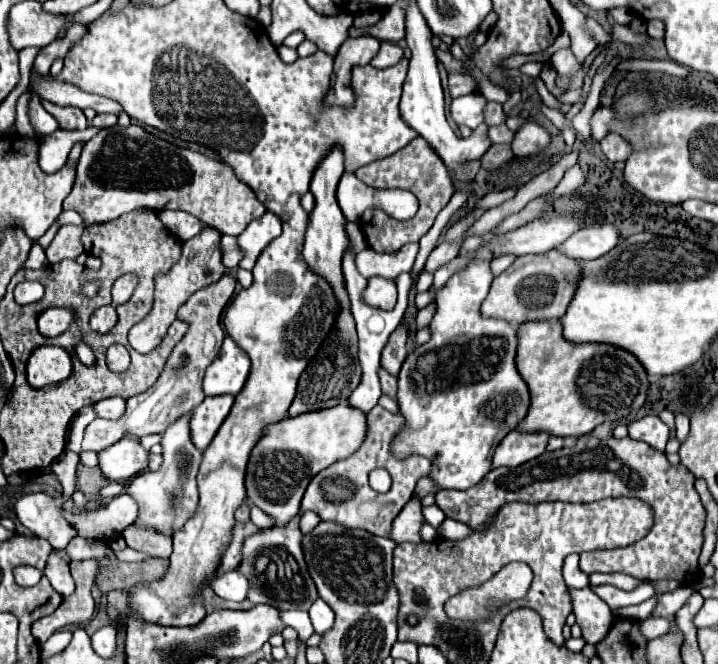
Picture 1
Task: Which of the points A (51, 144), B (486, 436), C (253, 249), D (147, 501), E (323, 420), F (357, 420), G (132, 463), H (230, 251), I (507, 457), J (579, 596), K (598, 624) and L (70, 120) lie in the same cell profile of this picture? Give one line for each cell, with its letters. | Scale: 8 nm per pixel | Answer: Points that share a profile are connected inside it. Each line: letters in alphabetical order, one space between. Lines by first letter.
A
B
C
D
E F
G
H
I
J K
L

